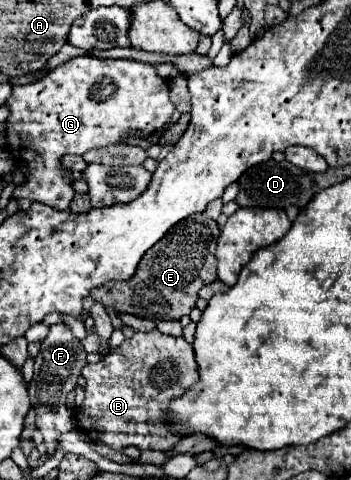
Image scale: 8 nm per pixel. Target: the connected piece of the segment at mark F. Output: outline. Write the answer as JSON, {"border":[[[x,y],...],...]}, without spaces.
{"border":[[[66,323],[52,325],[48,337],[40,345],[40,353],[38,353],[36,363],[34,363],[34,377],[28,385],[28,389],[30,389],[30,399],[34,405],[34,411],[38,413],[36,427],[44,437],[44,445],[48,449],[48,455],[52,455],[56,451],[60,435],[70,433],[76,427],[74,413],[70,413],[70,409],[66,407],[66,395],[70,391],[74,391],[74,387],[78,385],[80,371],[86,365],[86,355],[88,353],[84,351],[80,339],[74,337],[74,333],[70,331],[70,327]]]}

